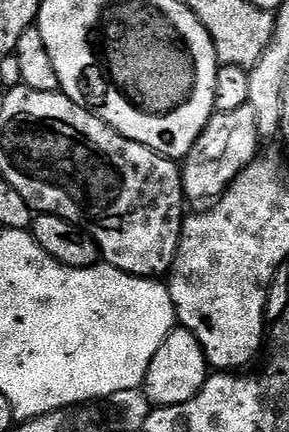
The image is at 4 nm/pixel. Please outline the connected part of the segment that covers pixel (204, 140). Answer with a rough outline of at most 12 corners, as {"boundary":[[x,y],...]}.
{"boundary":[[249,104],[214,111],[181,164],[186,201],[222,196],[259,154]]}

